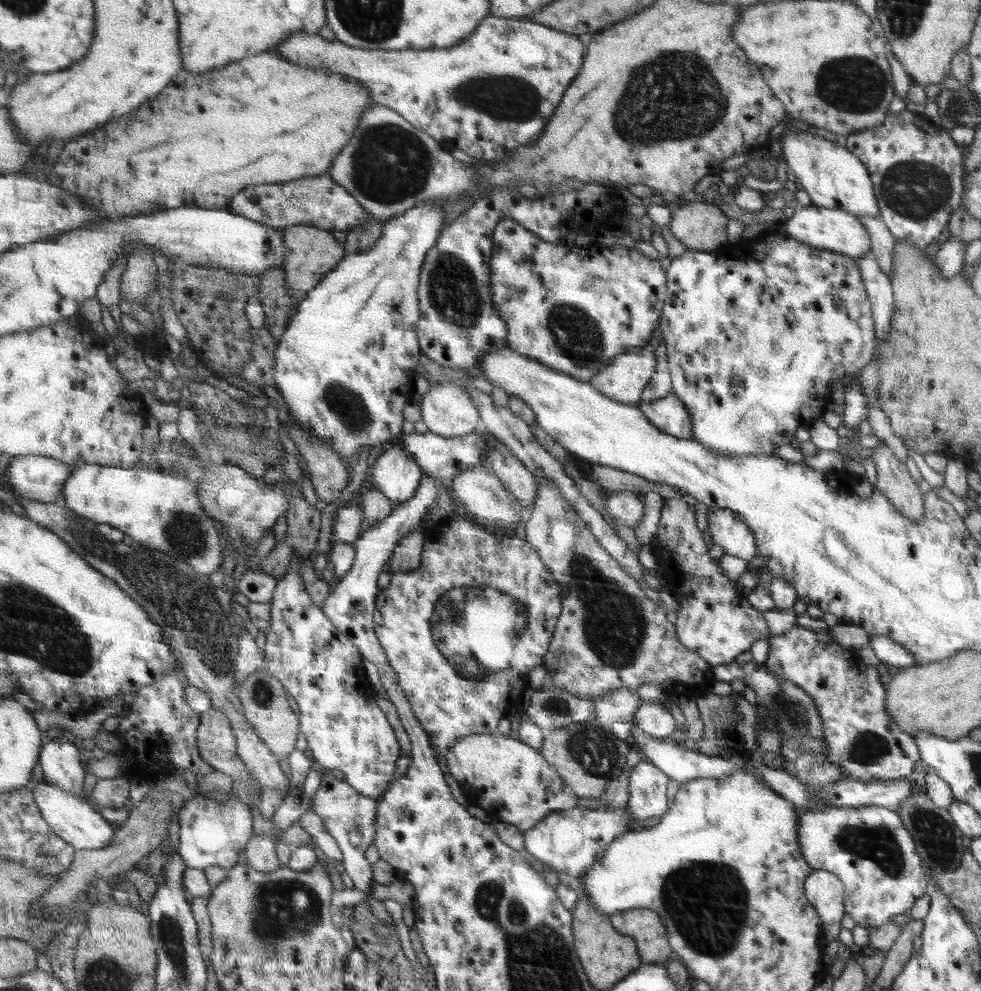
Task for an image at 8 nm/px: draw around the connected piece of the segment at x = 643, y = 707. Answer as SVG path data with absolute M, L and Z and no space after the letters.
M643 702L632 716L632 720L642 732L655 738L670 738L677 730L671 712L660 703Z

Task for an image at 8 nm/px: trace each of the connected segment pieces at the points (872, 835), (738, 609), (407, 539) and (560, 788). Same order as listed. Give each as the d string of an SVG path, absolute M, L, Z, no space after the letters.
M883 806L828 807L806 811L798 809L800 814L799 836L803 855L814 870L827 870L837 875L846 887L845 905L848 916L862 928L869 930L886 925L895 914L910 911L912 904L926 894L926 876L920 868L920 856L914 840L902 826L902 820L896 811Z
M663 498L661 517L658 532L654 537L652 550L666 568L666 585L671 590L674 598L679 602L680 611L677 614L676 626L682 643L690 650L695 650L712 666L734 662L736 656L746 652L759 640L767 640L770 636L765 614L749 604L747 597L740 594L734 579L726 575L719 560L713 560L708 554L708 546L702 540L702 534L696 530L694 510L690 504L680 498Z
M422 530L408 533L397 544L389 558L391 573L406 573L418 569L422 564L424 544L426 535Z
M498 733L460 738L455 748L446 755L446 762L449 773L458 781L471 804L482 808L492 822L513 824L522 833L534 828L548 814L574 808L581 802L575 791L563 782L562 776L543 757L542 752L520 739L514 740Z

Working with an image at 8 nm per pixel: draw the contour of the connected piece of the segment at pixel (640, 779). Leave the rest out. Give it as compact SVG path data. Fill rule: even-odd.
M642 760L628 775L629 801L627 809L633 820L663 816L668 810L666 791L670 779L648 760Z

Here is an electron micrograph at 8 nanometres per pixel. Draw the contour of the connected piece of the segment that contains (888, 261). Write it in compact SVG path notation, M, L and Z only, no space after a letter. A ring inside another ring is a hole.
M858 215L858 218L863 220L864 227L867 228L868 232L871 232L873 247L871 254L878 260L884 273L888 276L894 274L892 273L892 262L894 262L896 240L887 228L887 224L884 223L883 217Z

